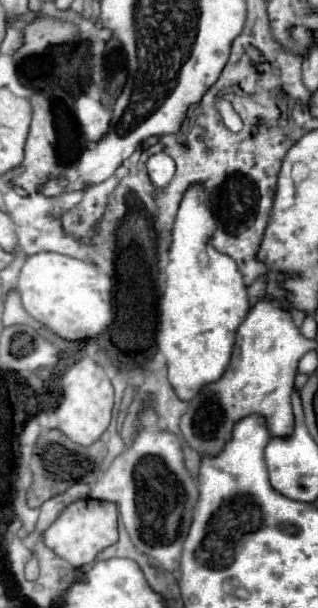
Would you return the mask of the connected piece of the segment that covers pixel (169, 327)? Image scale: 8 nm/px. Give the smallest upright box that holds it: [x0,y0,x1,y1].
[156,184,250,402]

